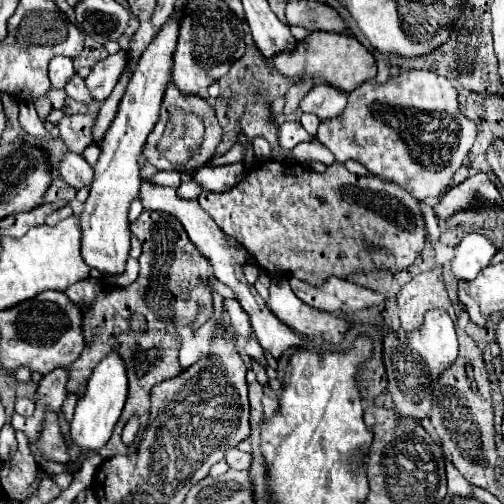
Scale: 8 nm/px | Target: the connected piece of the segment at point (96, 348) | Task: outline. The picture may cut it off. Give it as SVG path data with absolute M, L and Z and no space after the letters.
M144 210L138 220L130 224L130 230L144 246L144 252L138 258L140 276L126 288L102 290L98 294L94 308L84 312L84 350L68 368L68 392L78 392L78 396L82 396L86 390L86 380L106 354L116 350L126 364L130 380L128 404L122 410L108 444L98 450L102 460L132 452L132 446L122 442L122 430L126 422L132 416L138 416L140 424L146 424L150 416L150 388L182 372L178 364L176 328L188 326L198 330L212 316L212 294L208 288L208 272L212 266L208 266L208 260L192 244L184 226L170 214Z

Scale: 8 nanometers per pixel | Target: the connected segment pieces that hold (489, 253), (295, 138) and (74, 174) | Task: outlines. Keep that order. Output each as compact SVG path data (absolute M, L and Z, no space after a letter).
M468 234L456 246L456 256L452 260L452 272L456 278L474 280L476 274L486 268L496 254L496 246L482 234Z
M284 122L279 126L278 136L279 145L284 150L292 150L297 144L312 140L300 122Z
M68 152L60 164L60 176L64 178L64 182L68 182L76 190L80 190L80 188L86 188L92 184L94 170L88 166L88 162L80 154Z

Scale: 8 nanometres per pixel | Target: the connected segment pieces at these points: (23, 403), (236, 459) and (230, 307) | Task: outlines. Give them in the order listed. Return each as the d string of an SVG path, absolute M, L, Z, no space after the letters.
M15 397L15 411L23 416L31 416L35 411L35 404L30 398Z
M238 448L230 450L224 458L226 458L226 462L230 464L230 468L234 468L234 470L248 470L250 464L252 464L252 454L240 452Z
M224 300L224 304L226 304L226 312L228 312L230 318L232 318L232 328L236 330L236 334L238 334L240 338L252 336L252 326L250 326L248 314L242 310L240 302L236 302L236 300Z

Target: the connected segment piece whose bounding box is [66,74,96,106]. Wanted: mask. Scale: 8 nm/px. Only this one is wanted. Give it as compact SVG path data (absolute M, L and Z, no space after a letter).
M78 74L72 78L72 82L68 82L66 94L68 94L70 98L74 98L76 102L86 104L86 106L96 106L96 100L92 100L92 96L90 96L90 92L88 92L84 80L82 80Z

